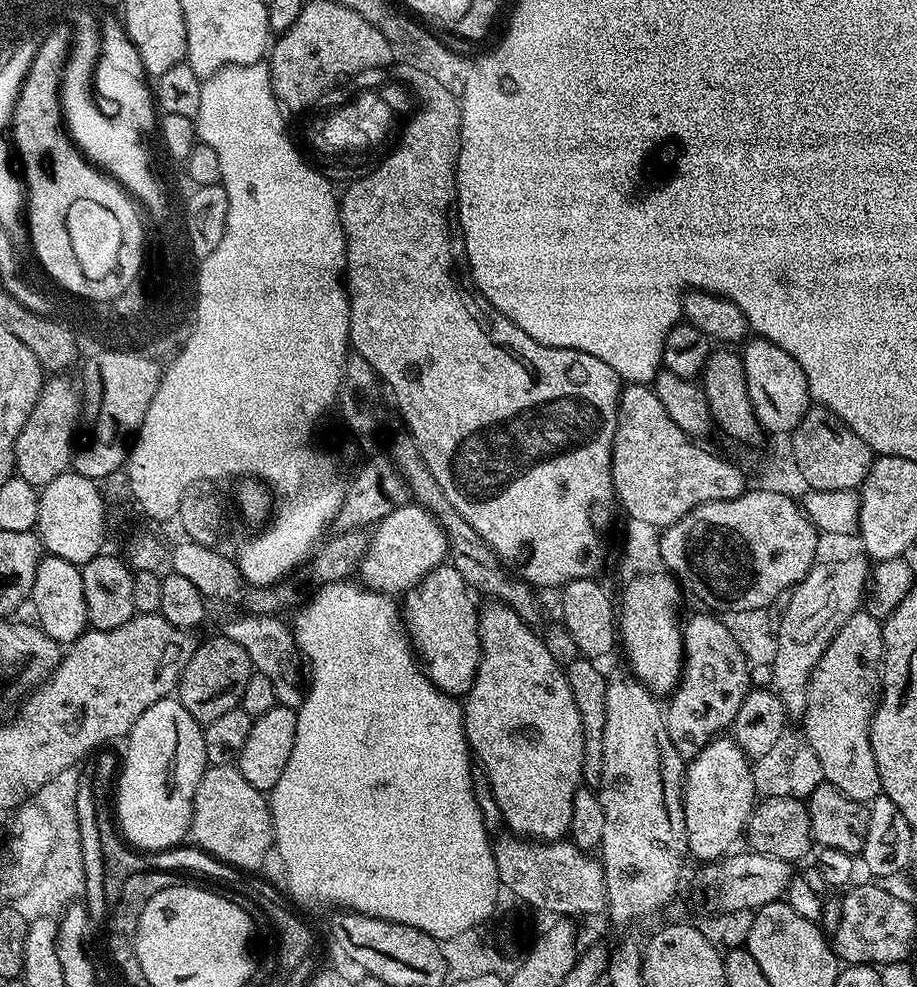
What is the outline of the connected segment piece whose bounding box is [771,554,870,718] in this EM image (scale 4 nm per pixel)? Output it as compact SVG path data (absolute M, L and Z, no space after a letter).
M859 554L841 562L815 563L800 583L791 589L790 606L780 628L775 631L776 656L771 664L771 687L784 703L784 710L789 717L803 717L808 705L808 683L814 666L818 666L818 658L822 658L826 646L836 637L838 630L861 609L869 575L869 559Z

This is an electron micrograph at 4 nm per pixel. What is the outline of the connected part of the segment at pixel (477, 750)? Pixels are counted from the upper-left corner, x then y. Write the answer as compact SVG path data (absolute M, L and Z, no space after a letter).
M495 602L481 609L479 618L480 661L472 689L463 697L464 737L468 740L471 755L486 770L486 778L492 787L492 797L498 802L498 810L502 810L507 831L521 838L551 842L563 840L570 833L570 822L574 814L574 794L582 787L582 762L584 761L584 735L582 734L582 718L578 714L578 706L574 702L574 694L570 690L568 673L558 662L554 662L545 639L531 629L532 626L521 618L510 607Z

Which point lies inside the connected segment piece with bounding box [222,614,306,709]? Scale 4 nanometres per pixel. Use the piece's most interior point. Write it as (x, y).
(272, 647)

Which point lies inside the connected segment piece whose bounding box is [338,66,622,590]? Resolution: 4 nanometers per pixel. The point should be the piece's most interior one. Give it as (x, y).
(519, 435)

